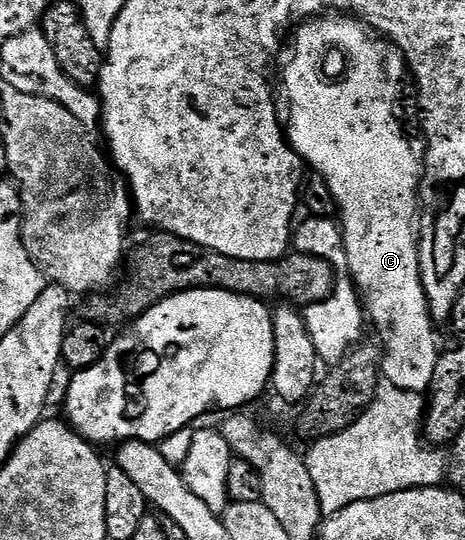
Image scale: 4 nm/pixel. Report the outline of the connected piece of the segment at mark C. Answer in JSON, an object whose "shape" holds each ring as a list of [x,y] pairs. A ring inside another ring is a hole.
{"shape":[[[317,17],[301,22],[297,27],[300,28],[296,31],[296,52],[293,53],[292,60],[289,61],[288,68],[284,71],[284,91],[288,94],[288,119],[286,115],[288,144],[300,154],[300,158],[315,174],[324,178],[332,194],[332,199],[336,202],[340,230],[344,232],[344,252],[348,262],[347,274],[351,275],[353,284],[362,300],[364,313],[371,330],[373,327],[380,334],[378,343],[382,348],[380,369],[383,378],[387,382],[398,385],[398,389],[427,392],[432,385],[438,350],[436,351],[436,335],[432,332],[434,320],[428,311],[428,298],[424,292],[424,282],[420,276],[420,240],[418,238],[418,215],[416,219],[416,195],[418,199],[422,191],[422,159],[418,151],[416,155],[411,141],[404,136],[403,125],[396,120],[396,83],[392,80],[392,74],[395,73],[396,66],[401,66],[402,56],[387,39],[377,37],[355,17]],[[332,50],[341,51],[345,61],[348,62],[348,68],[344,71],[344,79],[338,80],[337,83],[327,83],[324,80],[324,58],[327,57],[328,51]]]}

